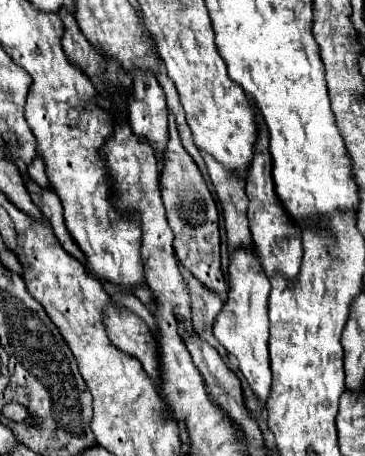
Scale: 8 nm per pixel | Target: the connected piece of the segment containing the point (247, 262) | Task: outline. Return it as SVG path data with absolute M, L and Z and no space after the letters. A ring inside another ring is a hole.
M253 253L251 255L233 255L231 263L229 263L229 293L227 293L227 301L223 305L223 311L219 313L219 319L215 319L215 327L213 327L213 335L239 361L239 371L245 375L247 383L251 385L255 397L259 399L259 403L263 407L265 407L267 397L271 393L271 369L269 369L269 349L267 349L267 341L269 341L269 323L267 323L269 287L271 287L269 279L265 277L263 269L259 267L259 259Z

